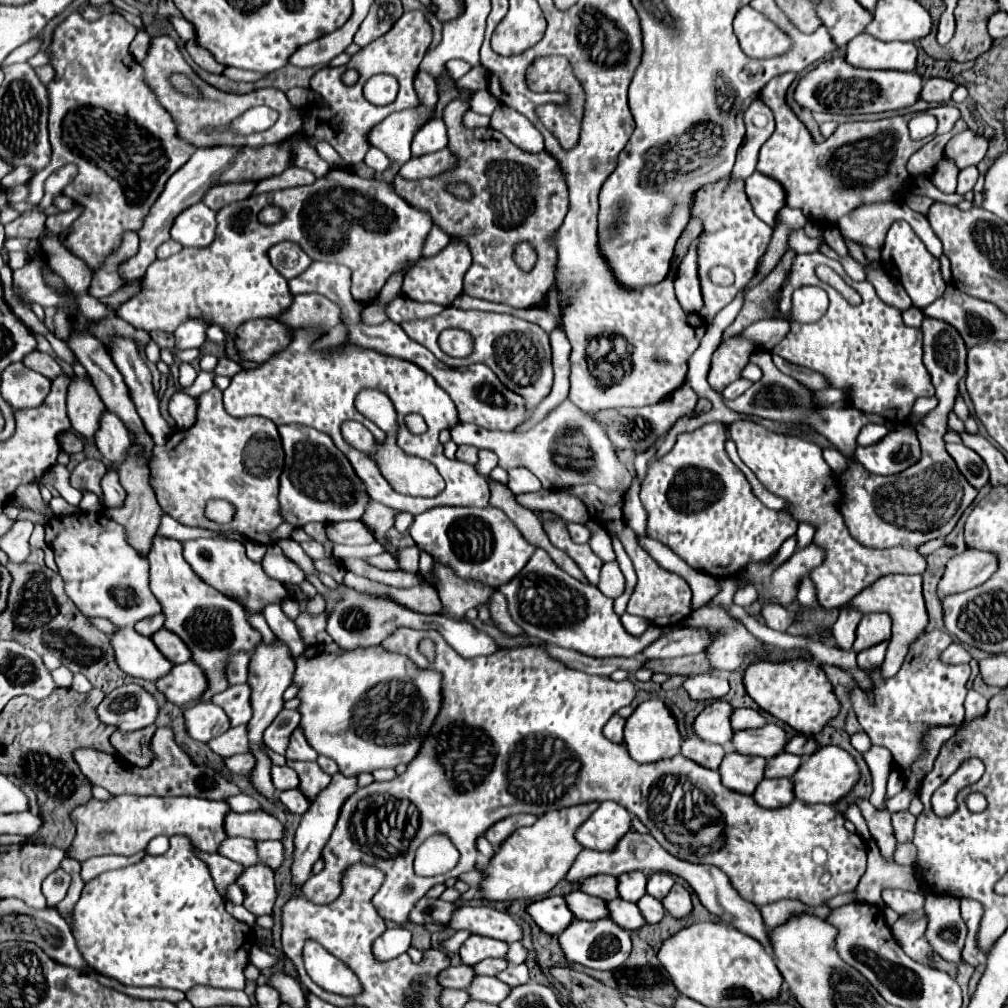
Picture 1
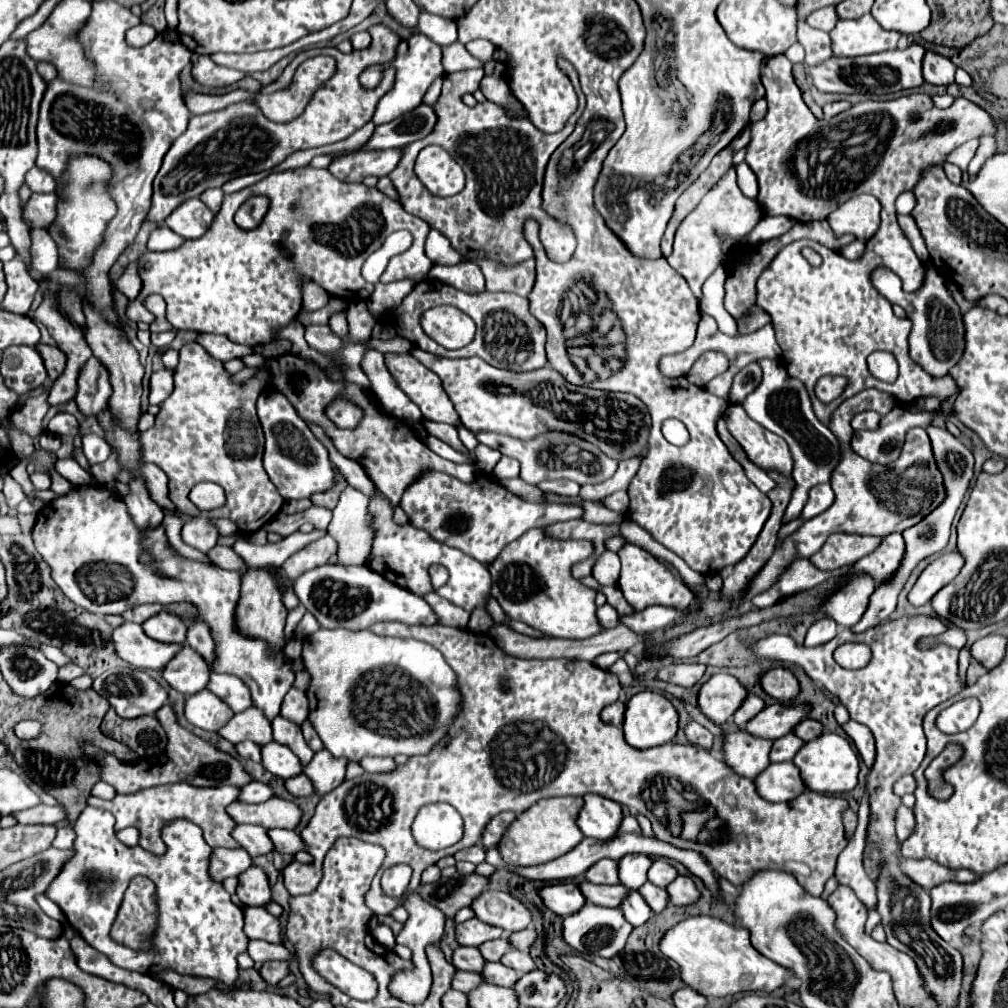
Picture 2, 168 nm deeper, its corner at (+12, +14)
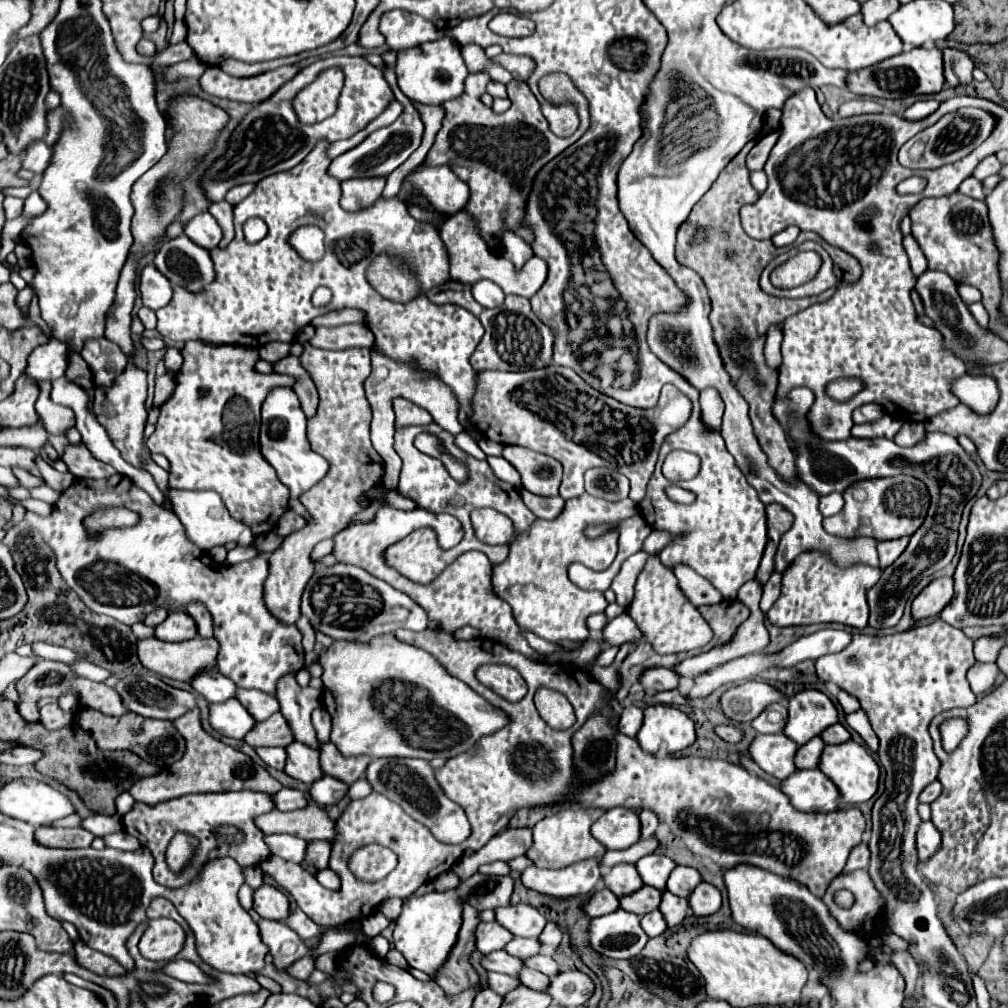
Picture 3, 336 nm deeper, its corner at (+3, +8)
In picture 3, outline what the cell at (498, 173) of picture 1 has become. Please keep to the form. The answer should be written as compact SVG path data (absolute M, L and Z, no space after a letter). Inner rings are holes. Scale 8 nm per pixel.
M486 73L469 74L464 93L458 99L442 103L444 109L442 129L436 133L436 141L428 151L424 163L448 165L448 167L452 165L456 175L462 175L462 179L472 187L470 191L472 195L470 195L470 203L466 205L466 211L476 217L488 247L496 249L500 245L500 237L504 229L512 229L526 243L532 243L532 231L526 229L520 221L524 215L526 195L530 193L534 175L542 165L546 165L550 159L560 155L566 147L570 147L574 141L578 141L584 135L584 131L590 125L590 115L588 115L586 98L568 75L562 73L545 75L540 81L540 91L546 97L546 101L555 105L574 103L580 117L580 127L576 129L574 135L566 139L554 137L554 133L546 129L548 125L546 119L542 117L540 105L524 81L512 79L506 85L512 107L504 113L494 113L480 100L486 92L489 81L490 77Z

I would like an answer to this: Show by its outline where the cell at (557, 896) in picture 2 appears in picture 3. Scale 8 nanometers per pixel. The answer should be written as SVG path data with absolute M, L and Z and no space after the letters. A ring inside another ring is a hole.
M598 889L594 891L594 895L590 897L588 905L584 907L584 911L590 915L590 917L600 917L600 915L608 915L612 911L616 911L620 907L618 903L618 897L612 895L610 889Z

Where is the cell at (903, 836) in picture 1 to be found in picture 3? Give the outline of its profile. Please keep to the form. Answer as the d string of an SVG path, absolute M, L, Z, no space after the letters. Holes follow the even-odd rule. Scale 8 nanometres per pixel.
M932 821L922 823L922 827L918 829L918 835L916 835L916 847L918 847L920 861L928 861L934 855L934 851L940 849L940 843L942 843L942 837L940 837L938 829L934 827L934 823Z

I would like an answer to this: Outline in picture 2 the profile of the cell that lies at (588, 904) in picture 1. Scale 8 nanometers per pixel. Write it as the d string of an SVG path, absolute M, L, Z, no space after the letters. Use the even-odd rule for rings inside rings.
M579 881L577 885L589 903L603 907L619 907L621 897L625 897L627 893L623 885L595 885L589 881Z

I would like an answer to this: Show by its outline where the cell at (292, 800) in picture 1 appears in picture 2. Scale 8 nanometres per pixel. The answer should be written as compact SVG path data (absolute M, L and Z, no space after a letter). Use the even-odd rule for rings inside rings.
M299 773L295 777L289 777L285 781L285 787L291 795L295 797L307 797L307 795L313 795L313 785L309 781L309 777L305 773Z

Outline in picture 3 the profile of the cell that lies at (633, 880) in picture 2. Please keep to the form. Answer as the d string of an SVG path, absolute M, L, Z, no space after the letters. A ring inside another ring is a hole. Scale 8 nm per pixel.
M650 853L636 863L636 869L638 869L644 885L658 887L658 889L666 887L666 881L668 881L670 873L674 871L674 867L676 867L676 863L670 857L658 855L658 853Z

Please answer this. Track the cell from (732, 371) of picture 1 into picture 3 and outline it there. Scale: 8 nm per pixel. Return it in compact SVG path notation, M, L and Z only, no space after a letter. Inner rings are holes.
M714 389L700 391L700 415L702 415L702 423L710 431L718 431L720 429L722 411L724 411L724 403L722 403L718 391L714 391Z

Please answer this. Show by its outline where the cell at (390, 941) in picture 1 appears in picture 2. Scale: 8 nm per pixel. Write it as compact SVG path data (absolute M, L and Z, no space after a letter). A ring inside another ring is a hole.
M379 923L373 931L371 931L373 939L379 943L379 945L385 945L387 949L393 949L395 947L395 937L393 937L393 931L389 925L385 923Z

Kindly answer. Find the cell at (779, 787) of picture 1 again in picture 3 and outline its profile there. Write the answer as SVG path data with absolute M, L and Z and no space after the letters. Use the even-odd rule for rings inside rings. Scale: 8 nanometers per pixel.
M796 771L782 781L782 791L800 811L830 813L840 807L838 787L820 771Z

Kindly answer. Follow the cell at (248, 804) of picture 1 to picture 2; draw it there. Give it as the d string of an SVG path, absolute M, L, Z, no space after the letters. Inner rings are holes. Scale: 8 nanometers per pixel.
M253 781L239 789L239 801L243 803L261 803L271 797L273 797L273 791L265 783L259 783L259 781Z

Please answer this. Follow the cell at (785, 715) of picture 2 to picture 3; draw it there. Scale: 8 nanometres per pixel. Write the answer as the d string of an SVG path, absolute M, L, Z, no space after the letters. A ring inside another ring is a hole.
M800 691L790 697L784 735L804 745L834 723L838 723L838 711L822 691Z

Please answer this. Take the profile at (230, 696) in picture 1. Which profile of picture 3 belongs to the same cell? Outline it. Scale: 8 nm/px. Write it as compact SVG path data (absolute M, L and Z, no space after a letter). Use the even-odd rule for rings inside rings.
M238 689L236 697L256 721L266 721L270 715L274 715L280 709L278 699L274 695L262 693L258 689Z

